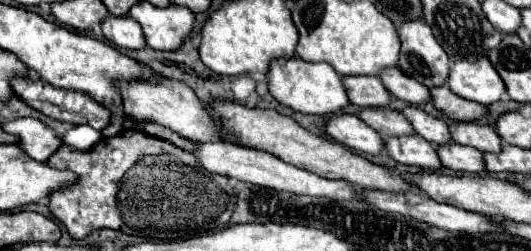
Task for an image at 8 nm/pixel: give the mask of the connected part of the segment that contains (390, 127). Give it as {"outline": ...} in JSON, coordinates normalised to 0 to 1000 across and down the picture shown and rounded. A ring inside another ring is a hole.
{"outline":[[[685,434],[678,450],[678,474],[685,490],[693,490],[701,514],[708,514],[716,538],[731,538],[731,546],[780,538],[780,506],[765,482],[765,466],[753,442],[738,442],[738,434]]]}

